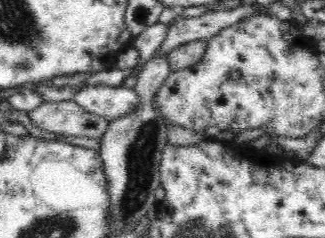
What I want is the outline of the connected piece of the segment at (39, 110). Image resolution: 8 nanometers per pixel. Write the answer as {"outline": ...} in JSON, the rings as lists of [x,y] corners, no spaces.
{"outline":[[[73,100],[43,102],[27,113],[35,127],[63,136],[84,135],[97,139],[105,133],[110,122],[104,117],[85,111]]]}

